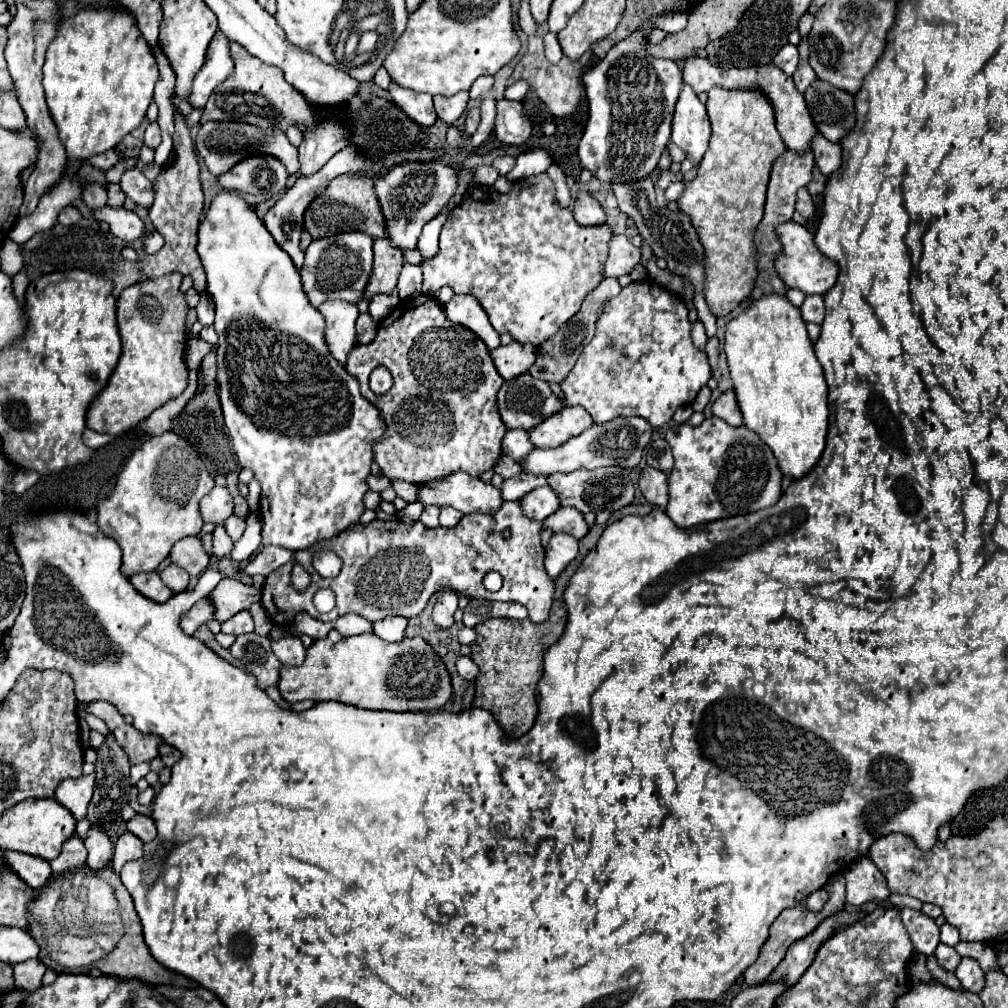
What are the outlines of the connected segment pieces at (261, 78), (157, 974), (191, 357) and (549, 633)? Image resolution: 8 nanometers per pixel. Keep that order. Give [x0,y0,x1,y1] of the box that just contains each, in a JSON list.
[[200,44,316,130],[94,866,198,988],[186,338,212,370],[470,524,606,738]]

